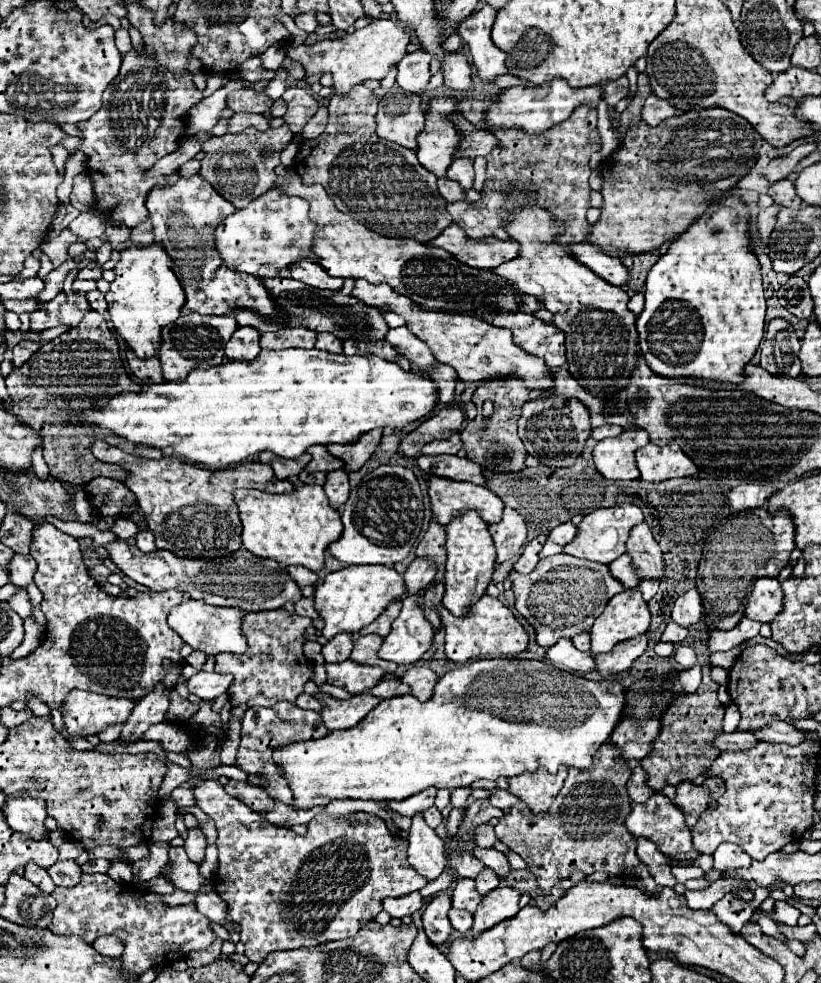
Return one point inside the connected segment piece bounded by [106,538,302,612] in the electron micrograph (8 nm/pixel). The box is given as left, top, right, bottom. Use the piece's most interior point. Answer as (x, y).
(239, 579)

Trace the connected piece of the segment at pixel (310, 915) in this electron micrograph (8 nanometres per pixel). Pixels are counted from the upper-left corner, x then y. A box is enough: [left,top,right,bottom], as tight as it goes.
[194,780,426,962]

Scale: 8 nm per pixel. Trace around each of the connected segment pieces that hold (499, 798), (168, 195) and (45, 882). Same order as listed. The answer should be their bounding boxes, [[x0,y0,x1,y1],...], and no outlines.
[[488,788,518,808],[146,174,286,322],[24,862,56,894]]

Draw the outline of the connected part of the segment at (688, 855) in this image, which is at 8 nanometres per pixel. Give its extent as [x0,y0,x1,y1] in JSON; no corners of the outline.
[626,794,698,860]

